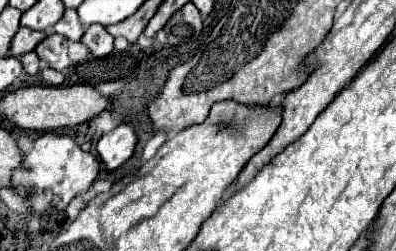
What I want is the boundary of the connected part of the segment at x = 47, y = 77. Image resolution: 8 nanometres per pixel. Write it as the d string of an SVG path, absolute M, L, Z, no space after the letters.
M48 67L42 69L42 79L44 79L44 83L50 85L50 87L58 87L58 85L64 83L64 75L62 75L60 71L56 71L56 69L48 69Z

